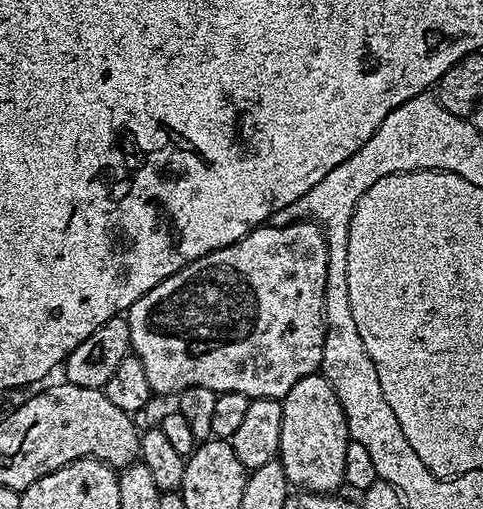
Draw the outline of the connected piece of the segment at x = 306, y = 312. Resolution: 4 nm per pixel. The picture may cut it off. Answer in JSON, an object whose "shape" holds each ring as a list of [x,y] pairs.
{"shape":[[[295,220],[289,224],[263,224],[256,230],[244,235],[239,242],[220,248],[206,255],[204,260],[190,262],[180,272],[163,282],[156,290],[150,290],[128,311],[130,323],[130,349],[133,357],[144,364],[148,372],[148,382],[155,395],[171,394],[177,396],[190,388],[206,388],[215,394],[243,394],[250,399],[286,397],[286,393],[296,384],[296,380],[304,380],[304,376],[319,373],[324,352],[324,336],[326,335],[326,319],[324,318],[324,284],[328,276],[328,248],[326,238],[320,227],[309,220]]]}

